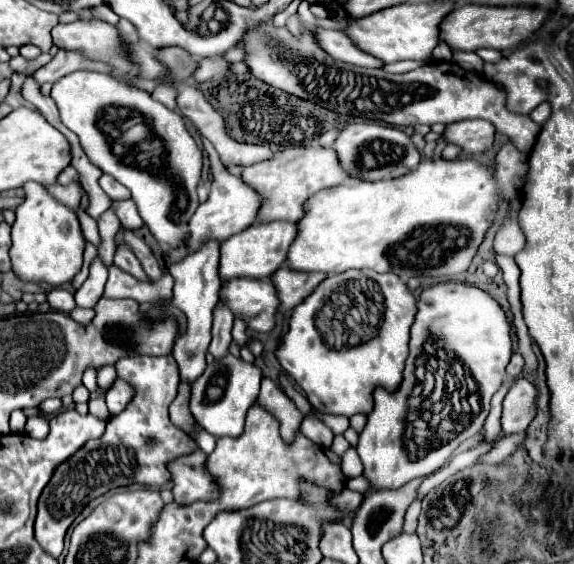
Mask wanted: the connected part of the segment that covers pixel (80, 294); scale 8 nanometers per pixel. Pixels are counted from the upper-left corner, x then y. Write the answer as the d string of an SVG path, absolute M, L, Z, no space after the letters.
M95 258L95 262L91 264L91 272L89 278L85 280L85 284L75 292L75 302L81 308L93 308L99 298L103 296L103 286L107 282L107 268L101 264L99 258Z

